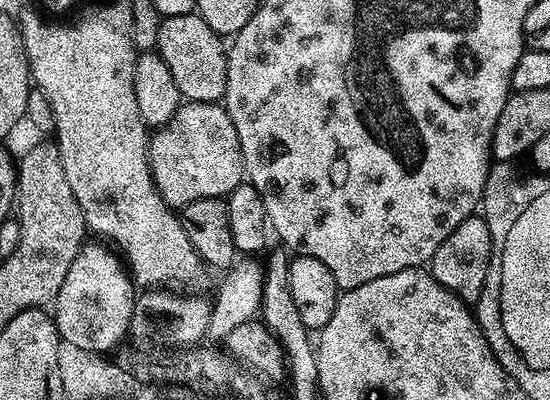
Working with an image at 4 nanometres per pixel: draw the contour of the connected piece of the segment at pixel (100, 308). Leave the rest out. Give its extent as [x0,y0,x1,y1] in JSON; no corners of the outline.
[55,252,137,355]

